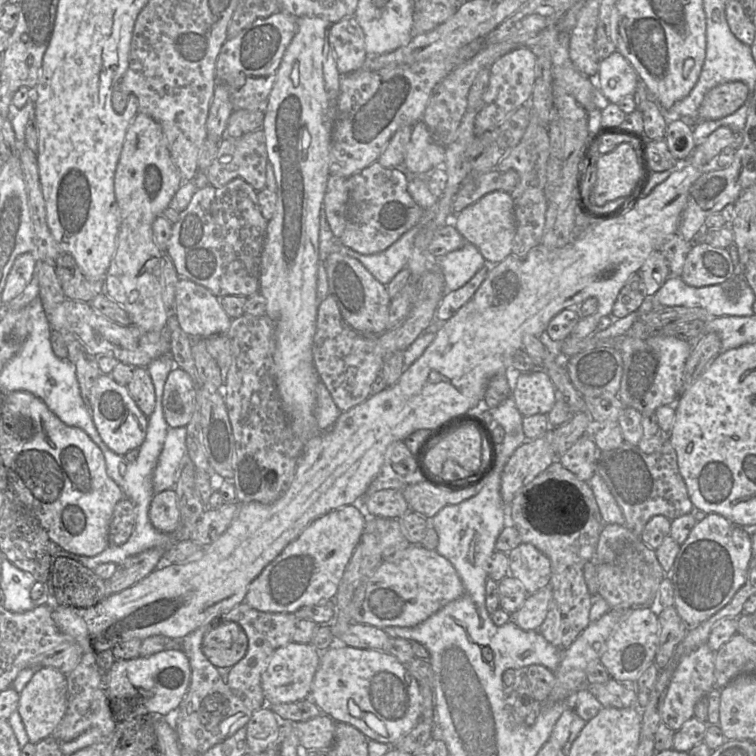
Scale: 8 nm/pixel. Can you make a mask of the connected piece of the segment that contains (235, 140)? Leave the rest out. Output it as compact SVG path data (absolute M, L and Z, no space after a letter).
M257 129L240 137L223 137L218 145L218 152L206 171L208 182L219 188L235 178L241 178L257 192L266 187L266 164L268 155L263 129Z

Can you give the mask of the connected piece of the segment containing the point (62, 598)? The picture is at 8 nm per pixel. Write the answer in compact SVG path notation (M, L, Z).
M56 557L50 566L51 600L45 605L49 607L73 606L78 608L90 607L113 594L109 579L103 579L83 564L67 558Z

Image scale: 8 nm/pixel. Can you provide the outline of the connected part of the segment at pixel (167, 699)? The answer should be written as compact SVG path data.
M181 647L147 657L115 660L108 669L104 685L104 698L110 717L115 723L143 715L173 717L187 693L190 681L190 661Z

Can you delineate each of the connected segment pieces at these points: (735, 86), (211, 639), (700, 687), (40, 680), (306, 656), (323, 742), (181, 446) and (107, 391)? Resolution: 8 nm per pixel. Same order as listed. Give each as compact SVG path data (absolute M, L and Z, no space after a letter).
M728 82L707 92L699 109L698 120L718 120L736 112L748 99L749 88L743 82Z
M222 621L207 632L202 641L202 651L217 667L233 666L245 656L247 649L248 637L233 621Z
M707 643L685 655L675 669L669 683L661 711L661 722L678 731L684 722L694 717L694 706L699 699L707 697L715 687L714 655Z
M40 667L19 693L19 713L29 742L37 744L52 735L67 710L67 681L66 675L51 667Z
M291 641L278 648L262 675L261 684L266 704L291 703L304 700L310 696L315 673L320 664L322 652L311 643Z
M324 713L294 723L302 750L330 749L334 743L336 722Z
M169 427L153 474L155 493L174 488L187 454L186 427Z
M101 373L89 397L89 410L94 426L105 445L118 455L139 449L147 431L148 417L138 408L126 386L118 384L110 374Z

